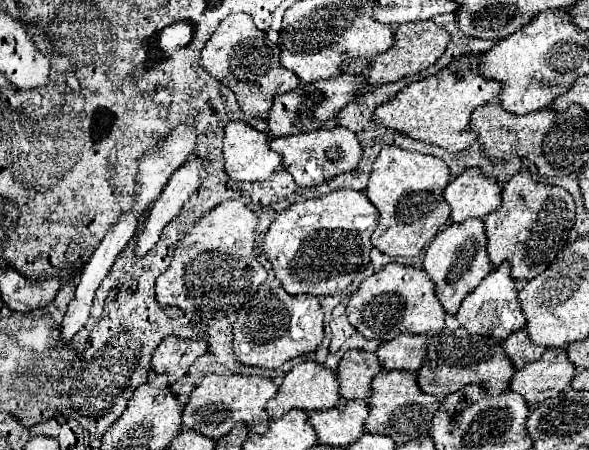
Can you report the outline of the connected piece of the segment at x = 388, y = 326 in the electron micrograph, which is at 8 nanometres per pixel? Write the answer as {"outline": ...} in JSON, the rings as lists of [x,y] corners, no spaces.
{"outline":[[[391,261],[381,271],[361,283],[347,303],[347,315],[351,325],[367,339],[391,341],[401,333],[411,335],[435,335],[445,327],[445,309],[437,299],[435,283],[425,269],[409,267]]]}

